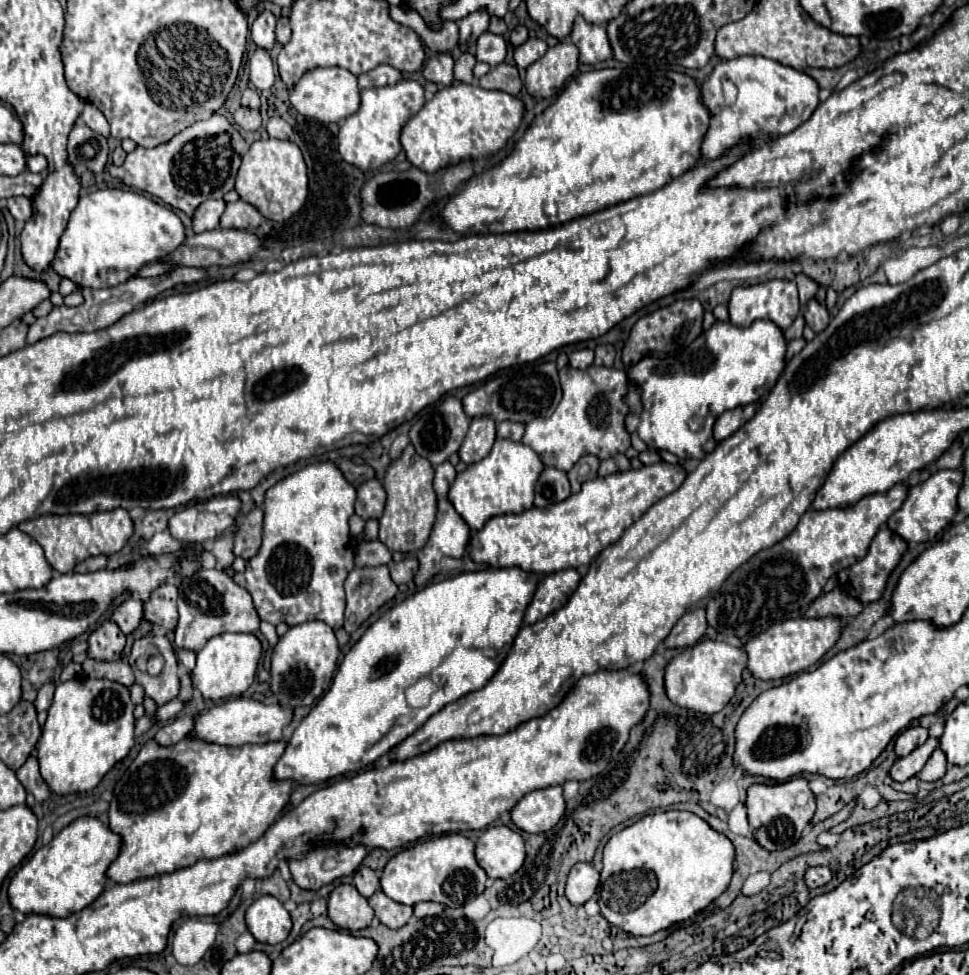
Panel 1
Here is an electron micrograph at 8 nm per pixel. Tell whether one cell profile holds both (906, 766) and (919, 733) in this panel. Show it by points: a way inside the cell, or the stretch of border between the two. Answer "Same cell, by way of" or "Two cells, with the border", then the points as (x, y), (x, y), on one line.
Two cells, with the border (895, 758), (906, 757), (913, 749), (923, 745), (930, 737)

